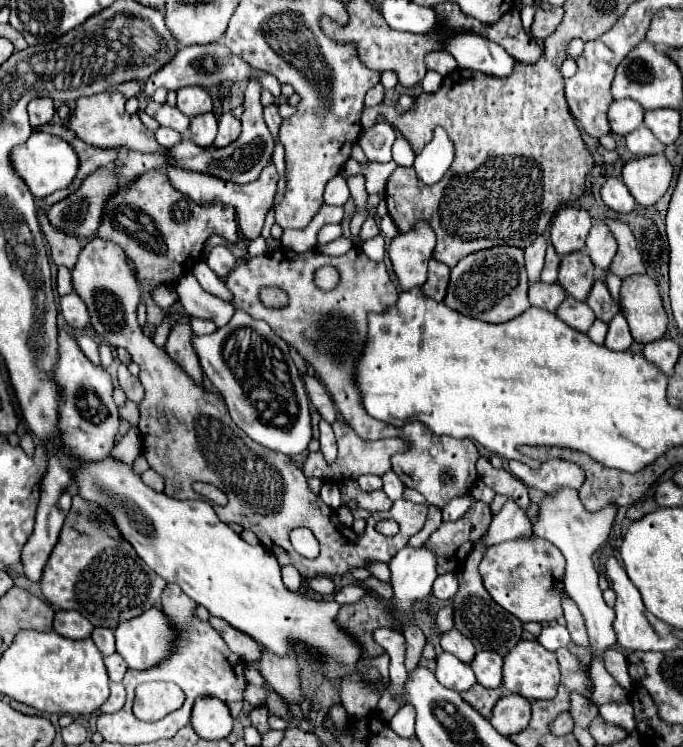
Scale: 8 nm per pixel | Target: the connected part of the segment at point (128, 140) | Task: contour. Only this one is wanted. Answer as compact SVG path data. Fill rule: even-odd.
M114 91L114 93L100 93L92 97L80 97L76 101L76 107L70 115L70 119L64 123L68 131L72 131L78 139L82 139L88 145L94 145L98 149L128 149L128 151L140 151L140 153L166 153L166 149L156 141L154 133L148 131L138 115L128 115L124 109L126 99Z

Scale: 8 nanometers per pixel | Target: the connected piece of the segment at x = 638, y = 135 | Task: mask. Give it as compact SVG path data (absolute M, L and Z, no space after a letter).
M640 125L636 131L628 133L626 147L634 155L660 155L666 149L666 145L660 143L646 125Z

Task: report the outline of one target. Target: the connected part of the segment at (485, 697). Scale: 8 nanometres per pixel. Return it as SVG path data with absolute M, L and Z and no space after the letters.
M476 683L472 689L460 693L460 697L464 701L468 701L484 719L490 719L492 715L492 707L496 705L496 701L504 695L504 691L498 687L498 689L486 689L482 687L480 683Z

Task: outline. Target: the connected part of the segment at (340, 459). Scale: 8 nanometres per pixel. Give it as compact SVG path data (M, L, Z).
M336 419L332 423L332 429L334 429L334 435L336 435L336 441L338 441L338 457L336 457L336 461L328 465L328 461L324 459L324 455L320 451L308 453L308 457L306 457L304 465L302 465L302 471L304 471L306 477L318 477L322 481L338 483L342 479L354 479L356 481L362 475L384 475L390 469L390 457L394 453L402 453L410 445L408 441L404 441L400 437L380 439L380 441L366 443L360 437L356 437L356 433L352 431L352 427L346 421L342 421L342 419Z

